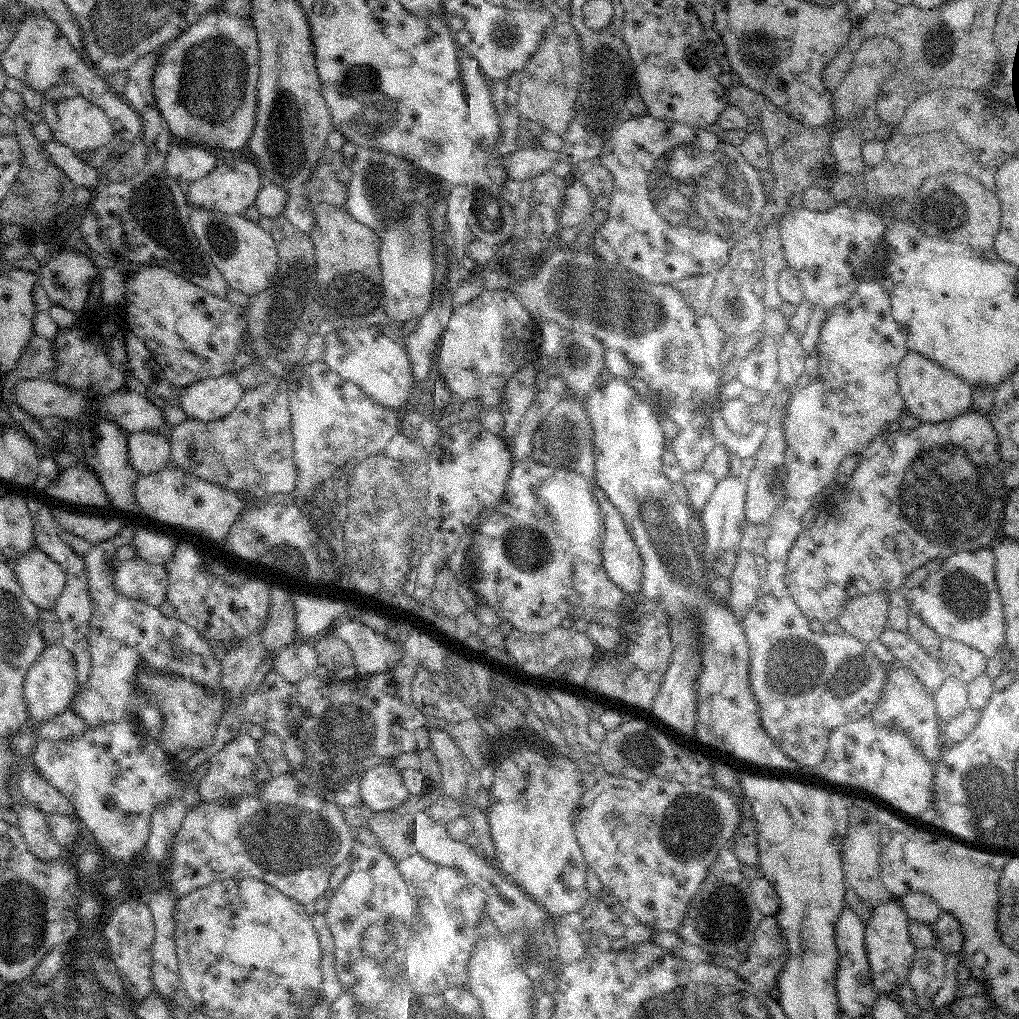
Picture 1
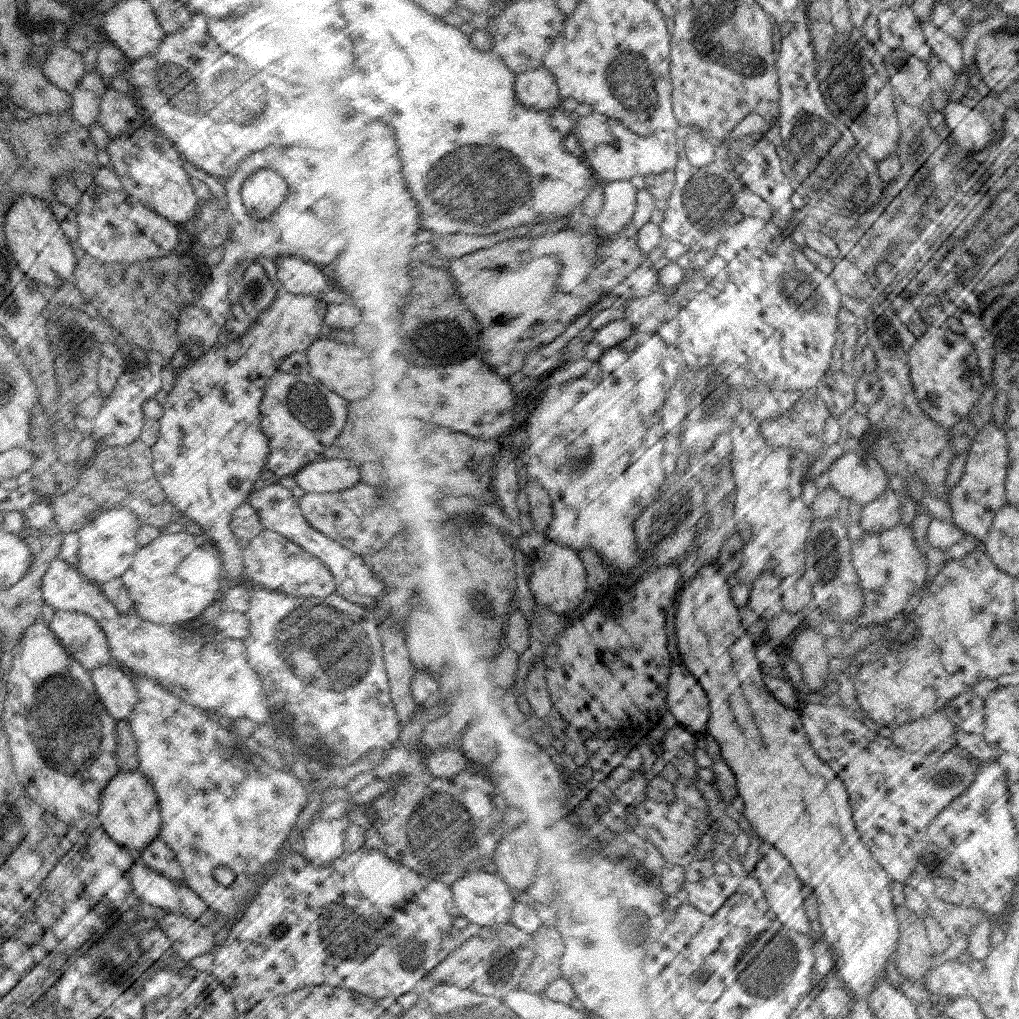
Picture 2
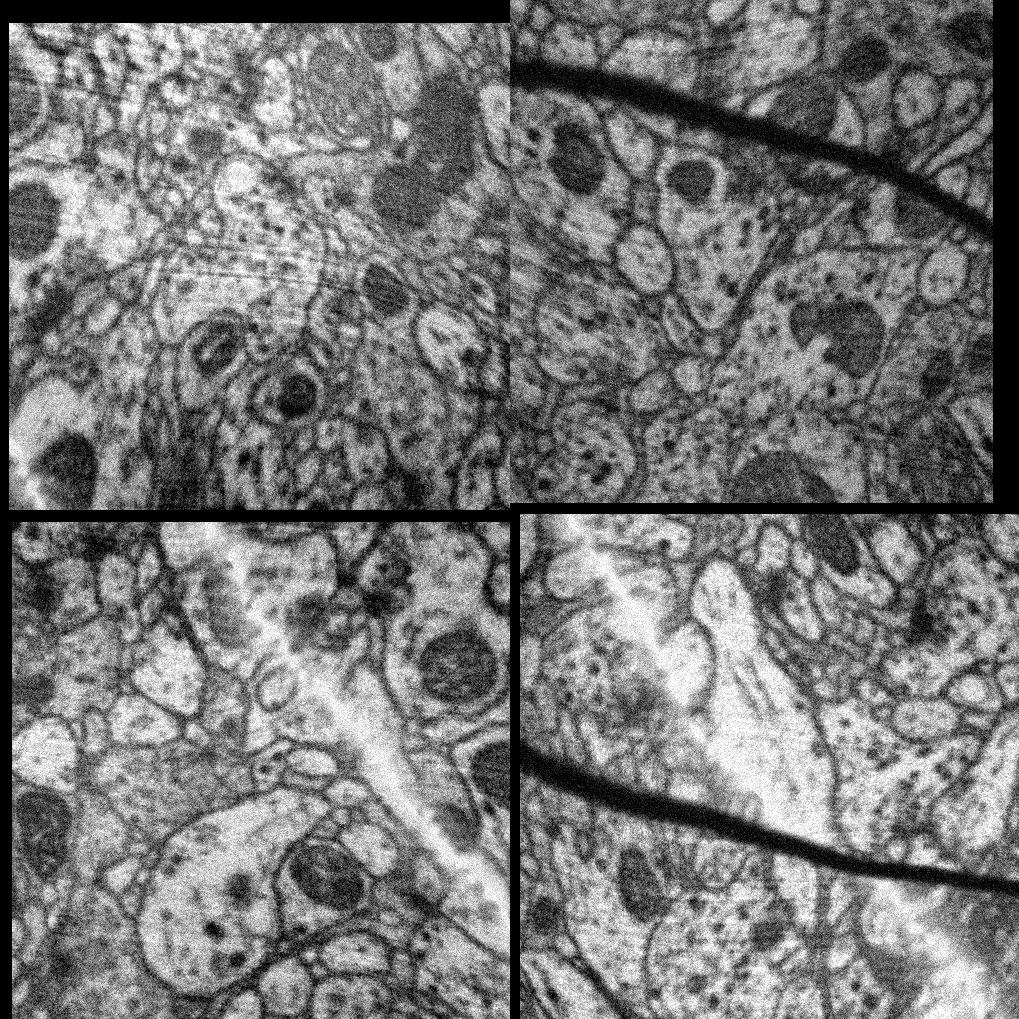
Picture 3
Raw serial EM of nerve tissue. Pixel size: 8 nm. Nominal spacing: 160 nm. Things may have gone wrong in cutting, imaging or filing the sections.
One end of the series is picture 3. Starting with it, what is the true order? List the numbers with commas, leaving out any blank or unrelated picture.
3, 2, 1

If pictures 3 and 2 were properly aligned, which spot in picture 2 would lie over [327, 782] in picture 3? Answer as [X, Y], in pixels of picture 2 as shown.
[314, 308]

